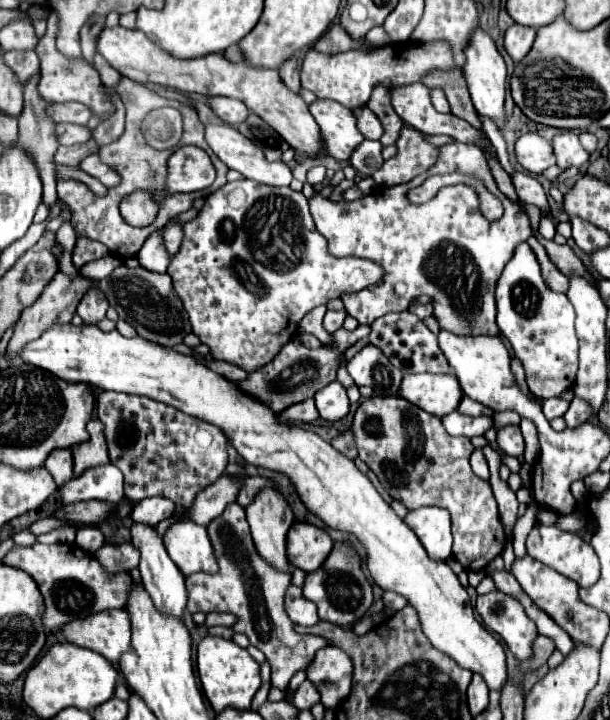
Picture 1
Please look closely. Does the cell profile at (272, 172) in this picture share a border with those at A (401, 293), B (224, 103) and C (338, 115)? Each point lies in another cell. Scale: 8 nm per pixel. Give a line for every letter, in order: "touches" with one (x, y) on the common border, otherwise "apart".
A: apart
B: touches (228, 124)
C: apart

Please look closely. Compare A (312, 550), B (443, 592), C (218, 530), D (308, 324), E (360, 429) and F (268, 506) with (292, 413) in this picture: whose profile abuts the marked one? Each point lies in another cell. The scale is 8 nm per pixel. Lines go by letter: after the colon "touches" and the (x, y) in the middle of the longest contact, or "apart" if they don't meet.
A: apart
B: touches (286, 420)
C: apart
D: apart
E: apart
F: apart

